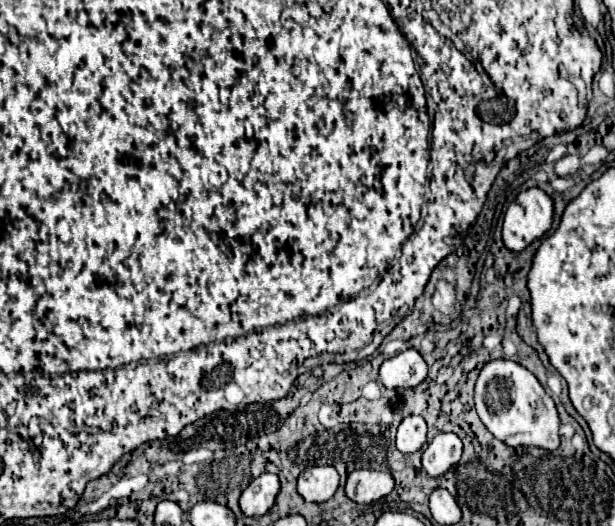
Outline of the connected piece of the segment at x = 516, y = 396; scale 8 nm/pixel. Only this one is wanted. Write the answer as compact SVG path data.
M490 360L482 368L482 372L476 380L474 398L476 398L476 408L478 408L480 420L504 444L508 444L508 446L538 446L538 448L546 448L546 450L556 450L560 446L560 418L558 418L554 400L546 394L546 390L538 382L538 378L530 370L526 370L522 364L518 364L514 360Z

